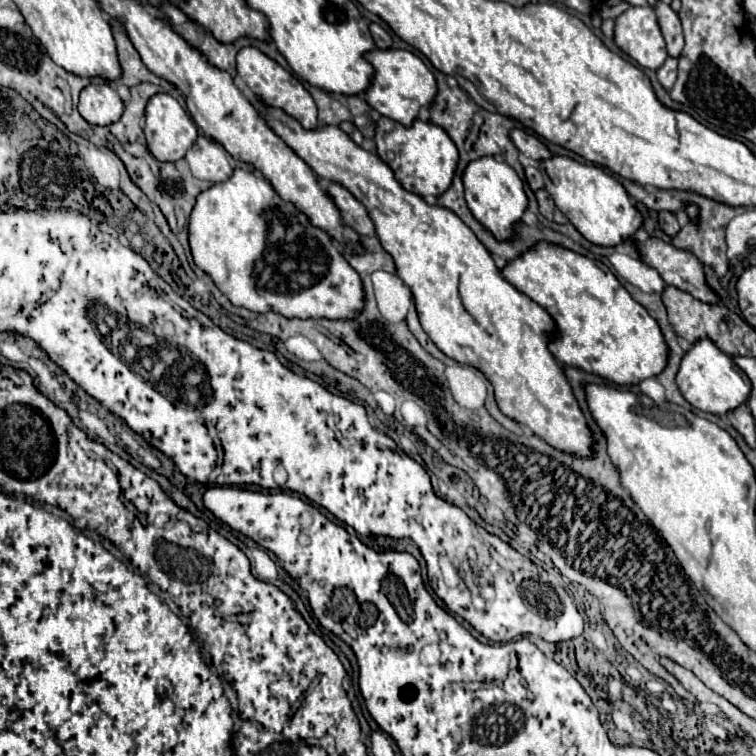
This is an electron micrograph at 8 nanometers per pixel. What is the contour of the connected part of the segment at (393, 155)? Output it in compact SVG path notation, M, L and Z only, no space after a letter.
M380 117L376 121L374 143L378 157L394 171L394 177L408 191L420 197L438 197L450 187L458 165L458 149L442 127L434 123L424 123L420 119L416 119L410 127L404 127L394 119Z

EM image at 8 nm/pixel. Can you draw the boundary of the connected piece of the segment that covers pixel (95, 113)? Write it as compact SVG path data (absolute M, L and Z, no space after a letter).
M90 83L80 93L78 111L90 125L110 125L120 119L124 103L108 83Z

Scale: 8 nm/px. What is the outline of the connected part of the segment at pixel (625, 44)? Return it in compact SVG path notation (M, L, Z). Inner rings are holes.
M628 7L616 19L614 43L638 65L654 71L668 57L652 7Z

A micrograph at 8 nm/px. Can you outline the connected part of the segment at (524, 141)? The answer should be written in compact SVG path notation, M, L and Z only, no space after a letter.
M512 129L510 131L510 137L514 141L514 145L518 147L518 151L522 151L526 157L532 157L532 159L550 159L552 153L548 151L548 147L536 137L536 135L530 135L526 133L524 129Z

